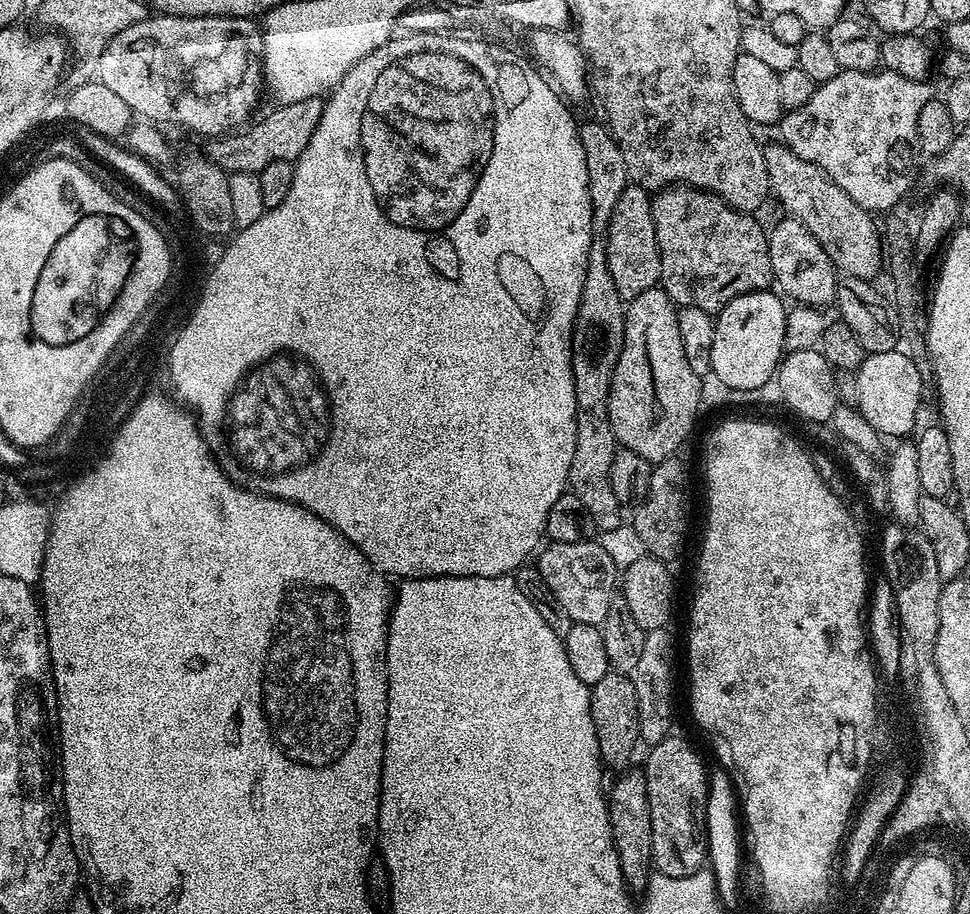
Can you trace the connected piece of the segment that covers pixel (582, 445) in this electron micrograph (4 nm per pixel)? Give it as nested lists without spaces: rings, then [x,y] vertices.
[[[581,411],[576,422],[576,431],[578,433],[576,453],[574,462],[570,462],[568,488],[578,498],[582,498],[582,506],[586,506],[593,525],[600,532],[614,530],[614,526],[622,522],[622,516],[620,516],[622,505],[618,502],[614,494],[614,486],[610,482],[610,470],[618,448],[613,443],[614,437],[608,427],[605,413]]]

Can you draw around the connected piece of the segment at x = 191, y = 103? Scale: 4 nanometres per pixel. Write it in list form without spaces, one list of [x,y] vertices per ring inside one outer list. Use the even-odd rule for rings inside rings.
[[[152,14],[113,38],[94,68],[100,71],[99,83],[114,90],[137,117],[160,126],[177,124],[203,138],[219,138],[243,129],[253,119],[252,111],[260,100],[260,88],[262,92],[265,87],[263,54],[264,34],[255,19]]]

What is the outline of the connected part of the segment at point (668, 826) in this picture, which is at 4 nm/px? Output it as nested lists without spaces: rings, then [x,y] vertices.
[[[677,734],[647,749],[642,771],[650,798],[650,830],[654,834],[652,863],[661,876],[682,878],[705,867],[708,860],[708,781],[704,760]]]

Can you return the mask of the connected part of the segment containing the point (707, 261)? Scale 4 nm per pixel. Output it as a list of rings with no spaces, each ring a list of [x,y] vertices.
[[[673,184],[652,196],[654,234],[660,251],[660,283],[665,294],[680,308],[695,306],[713,314],[723,310],[735,296],[763,292],[773,283],[768,249],[768,232],[760,229],[755,215],[731,208],[721,196],[693,188],[690,184]]]

